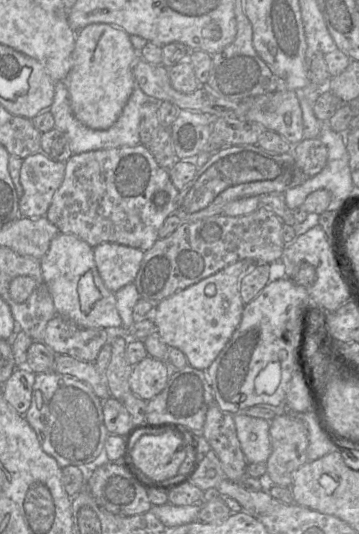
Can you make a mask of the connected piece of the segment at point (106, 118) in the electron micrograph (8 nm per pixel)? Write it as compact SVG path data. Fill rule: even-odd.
M93 23L76 32L72 67L64 79L75 118L91 129L110 128L136 86L133 68L138 58L139 51L133 47L129 35L119 27Z

